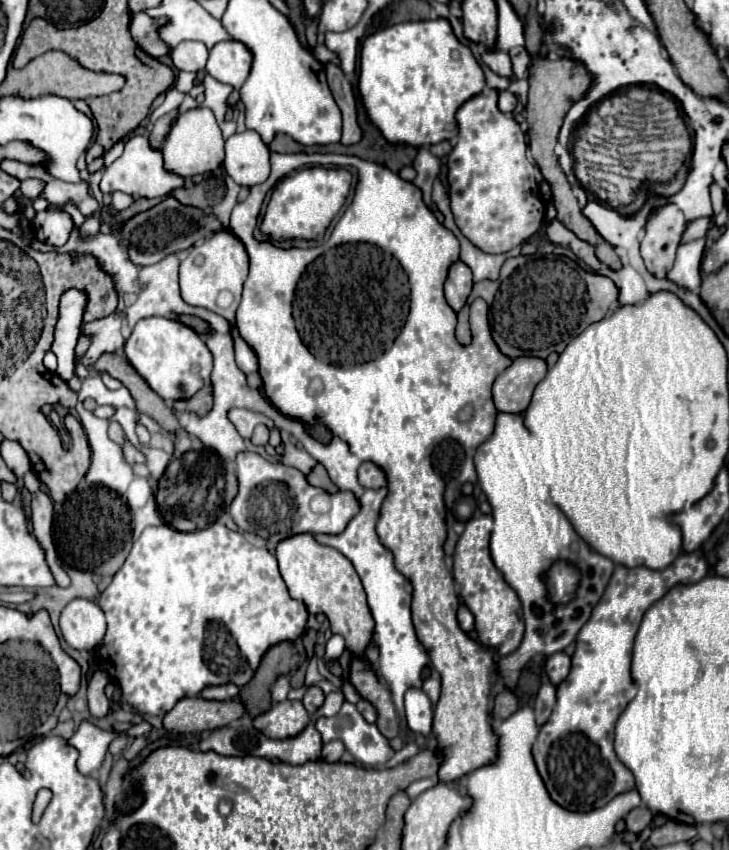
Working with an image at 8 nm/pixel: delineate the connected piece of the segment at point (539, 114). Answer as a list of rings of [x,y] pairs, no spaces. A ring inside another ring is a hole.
[[[533,49],[533,63],[529,67],[529,101],[527,101],[527,123],[529,123],[529,149],[531,155],[537,163],[537,167],[541,169],[545,181],[551,185],[551,193],[553,193],[553,205],[557,209],[557,219],[567,227],[567,229],[579,229],[579,225],[587,225],[587,221],[583,221],[583,213],[581,207],[575,199],[575,195],[571,193],[569,181],[565,177],[565,173],[559,167],[559,159],[555,157],[555,143],[557,143],[557,135],[561,129],[561,121],[565,117],[565,113],[569,111],[569,107],[579,101],[581,97],[585,97],[587,89],[591,87],[593,77],[591,73],[587,73],[585,65],[581,61],[573,61],[567,57],[561,57],[557,61],[549,61],[547,57],[541,57],[535,49]]]

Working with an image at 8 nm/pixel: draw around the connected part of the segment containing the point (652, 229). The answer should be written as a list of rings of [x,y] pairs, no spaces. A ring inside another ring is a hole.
[[[665,205],[649,215],[645,237],[641,239],[641,257],[657,279],[665,279],[671,269],[685,227],[687,221],[675,205]]]

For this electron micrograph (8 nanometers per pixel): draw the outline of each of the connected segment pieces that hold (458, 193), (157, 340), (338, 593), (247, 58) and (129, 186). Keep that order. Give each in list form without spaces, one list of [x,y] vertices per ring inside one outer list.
[[[491,89],[487,95],[479,93],[465,101],[457,111],[459,135],[457,143],[447,157],[447,181],[449,181],[449,197],[451,209],[455,215],[455,223],[461,233],[477,245],[485,253],[505,253],[521,243],[525,243],[533,233],[537,233],[545,219],[545,203],[539,195],[537,183],[533,179],[535,165],[527,161],[527,145],[525,135],[519,123],[499,111],[497,107],[497,91]]]
[[[155,315],[141,319],[125,343],[125,353],[129,363],[137,369],[137,373],[167,403],[175,399],[189,399],[205,383],[209,383],[213,367],[211,353],[203,339],[181,321]]]
[[[307,533],[283,539],[277,545],[277,561],[289,595],[293,599],[301,599],[307,605],[309,614],[314,614],[314,611],[325,613],[331,623],[331,631],[345,639],[345,645],[353,657],[365,659],[367,649],[371,647],[375,621],[367,609],[367,595],[363,593],[363,585],[353,565],[339,551],[319,545],[315,537]]]
[[[221,41],[209,51],[207,73],[239,89],[251,71],[251,63],[253,55],[241,41]]]
[[[145,135],[131,137],[125,143],[123,155],[117,161],[113,161],[109,167],[105,167],[103,179],[101,179],[103,193],[123,191],[131,197],[165,197],[181,185],[183,185],[183,177],[175,177],[175,173],[167,173],[167,169],[163,165],[163,153],[155,151],[149,145],[149,139]]]

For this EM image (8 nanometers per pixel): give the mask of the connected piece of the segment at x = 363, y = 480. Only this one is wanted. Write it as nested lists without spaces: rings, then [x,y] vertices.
[[[367,461],[359,467],[359,483],[365,489],[381,489],[387,485],[387,479],[385,479],[385,473],[377,465]]]

